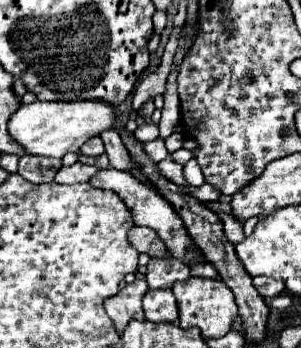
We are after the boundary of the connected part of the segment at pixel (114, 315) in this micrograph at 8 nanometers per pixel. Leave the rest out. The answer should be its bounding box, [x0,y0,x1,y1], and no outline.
[105,278,147,330]

